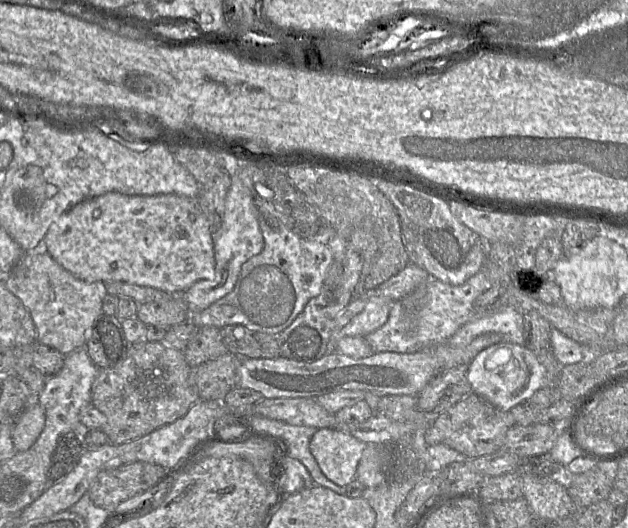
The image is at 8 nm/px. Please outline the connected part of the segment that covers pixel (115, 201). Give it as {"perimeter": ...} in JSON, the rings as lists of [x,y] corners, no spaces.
{"perimeter":[[[108,192],[70,207],[49,227],[43,248],[64,269],[86,282],[126,282],[183,294],[199,280],[215,274],[214,236],[198,199],[176,194],[129,196]]]}

